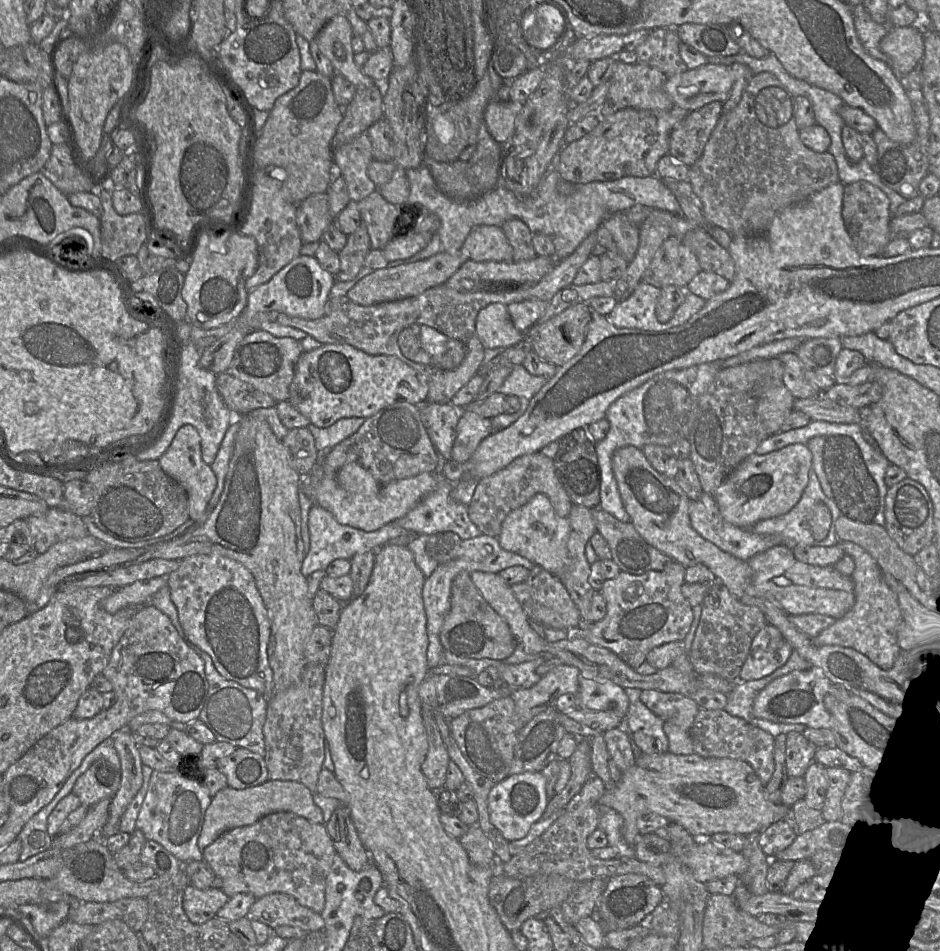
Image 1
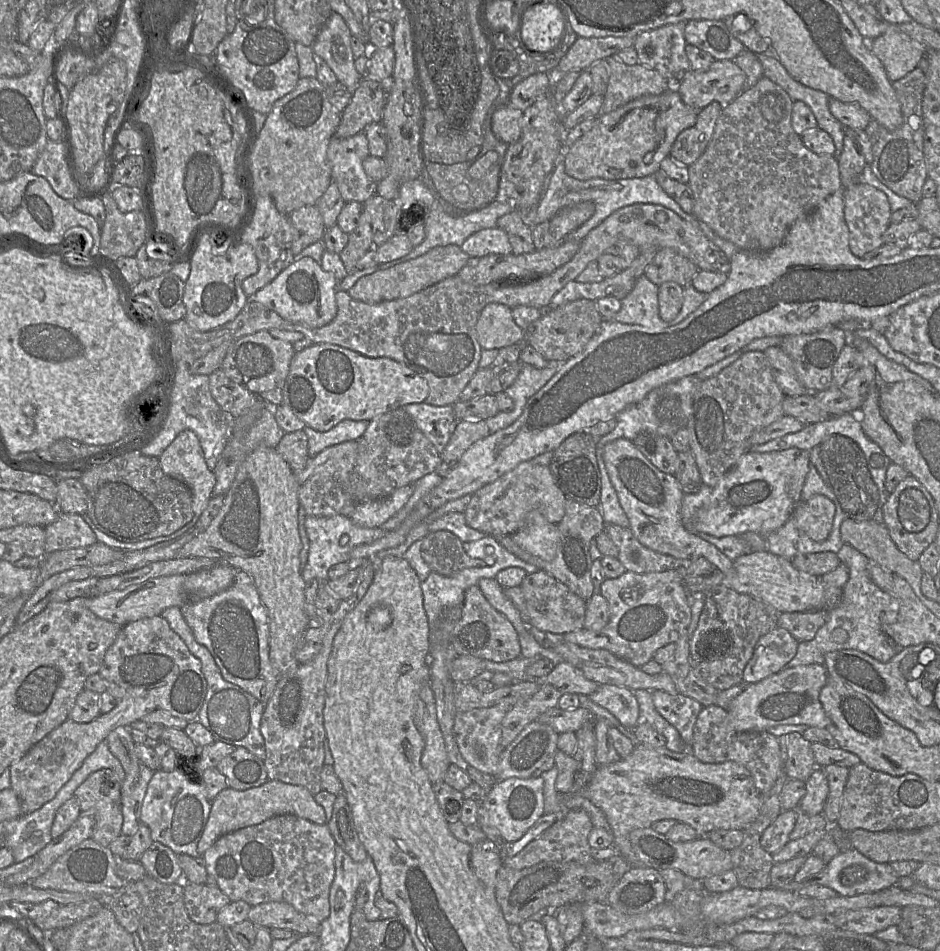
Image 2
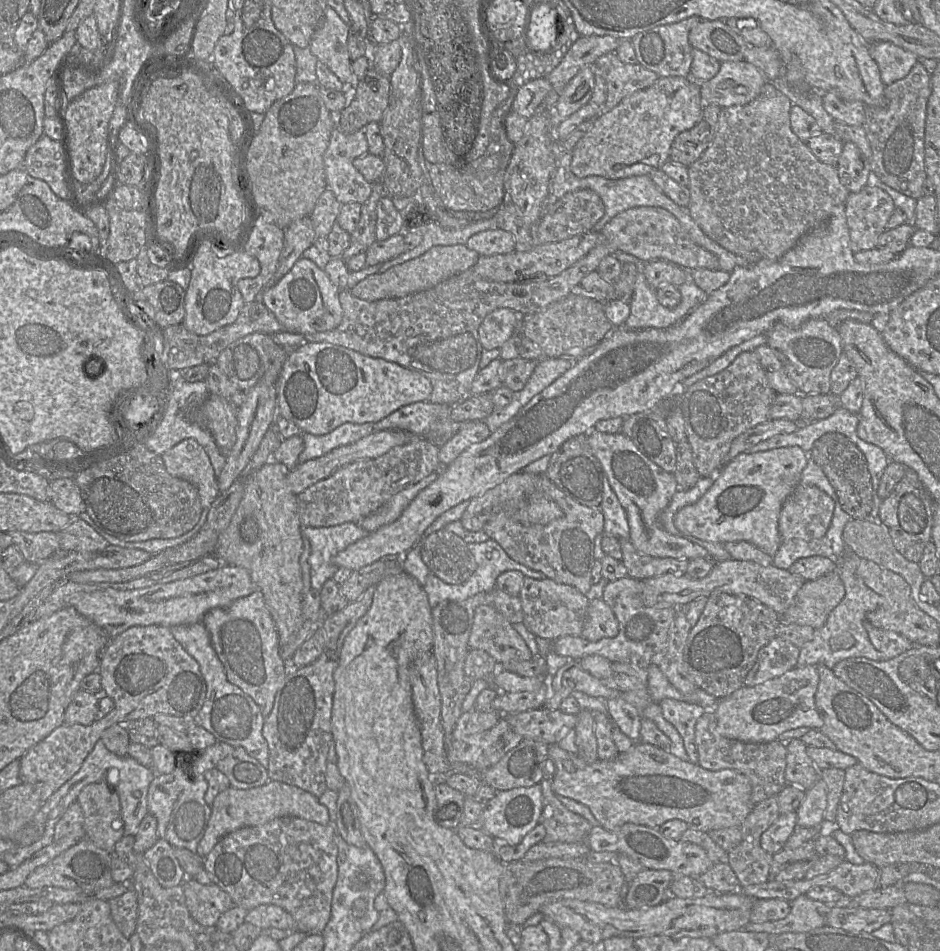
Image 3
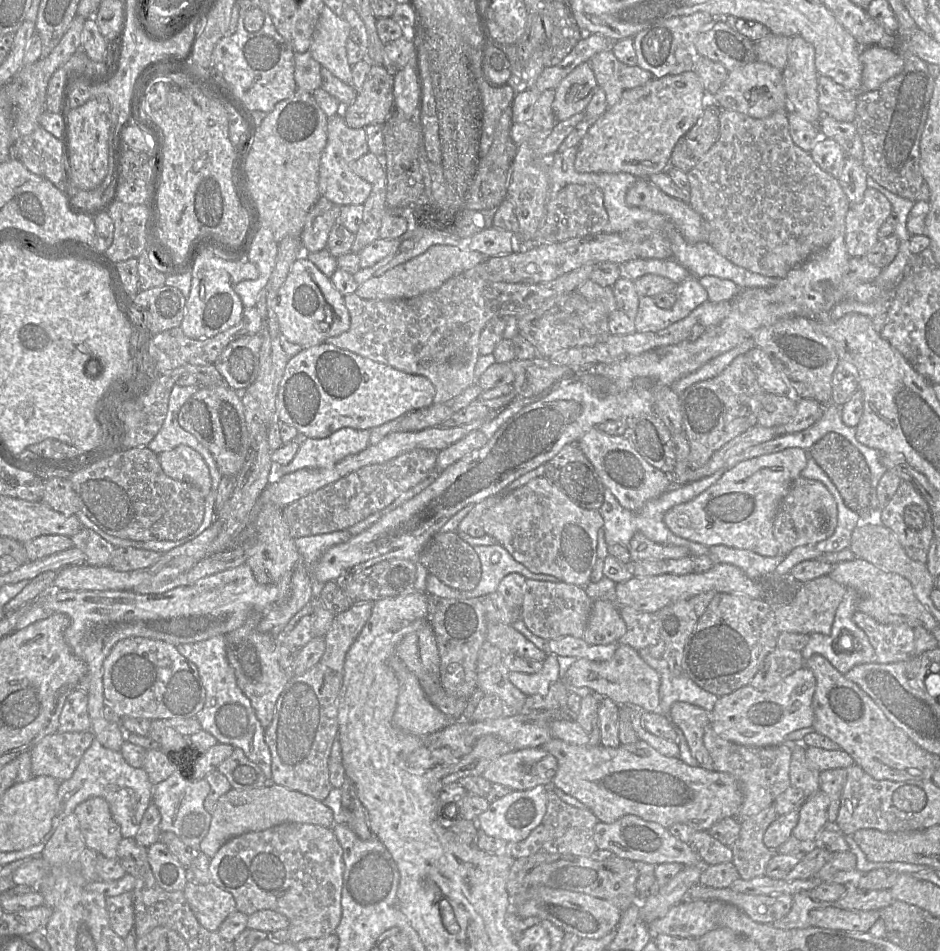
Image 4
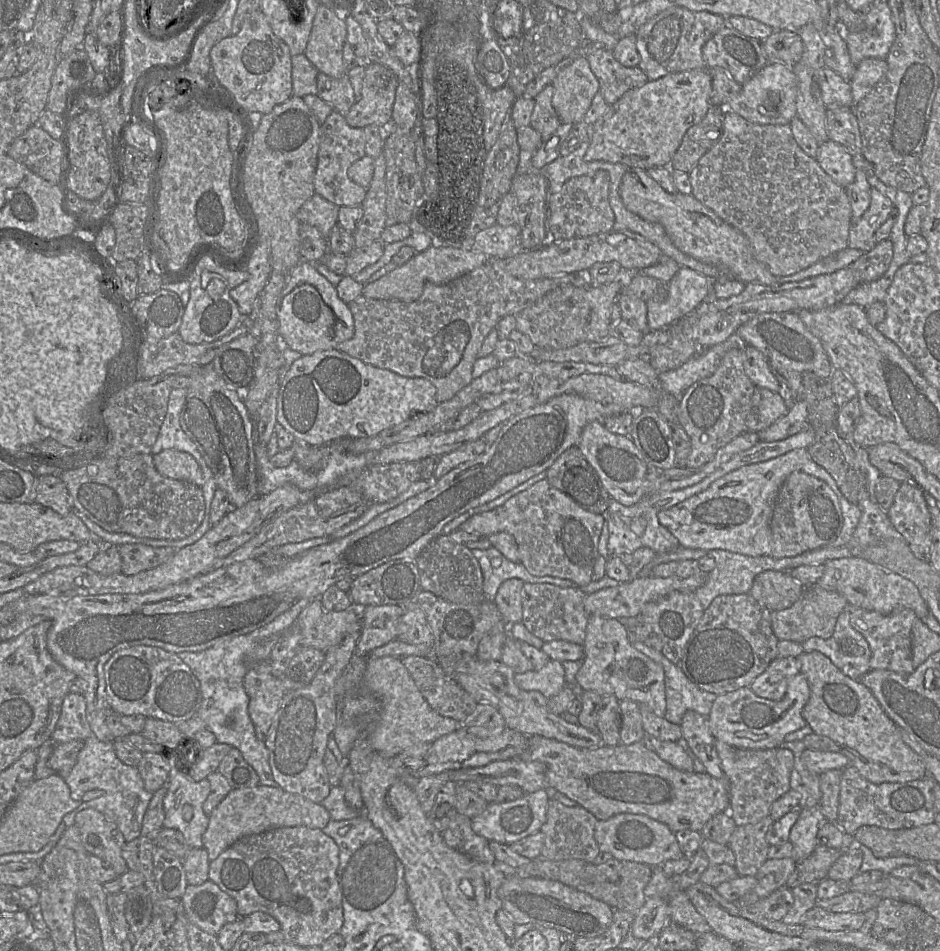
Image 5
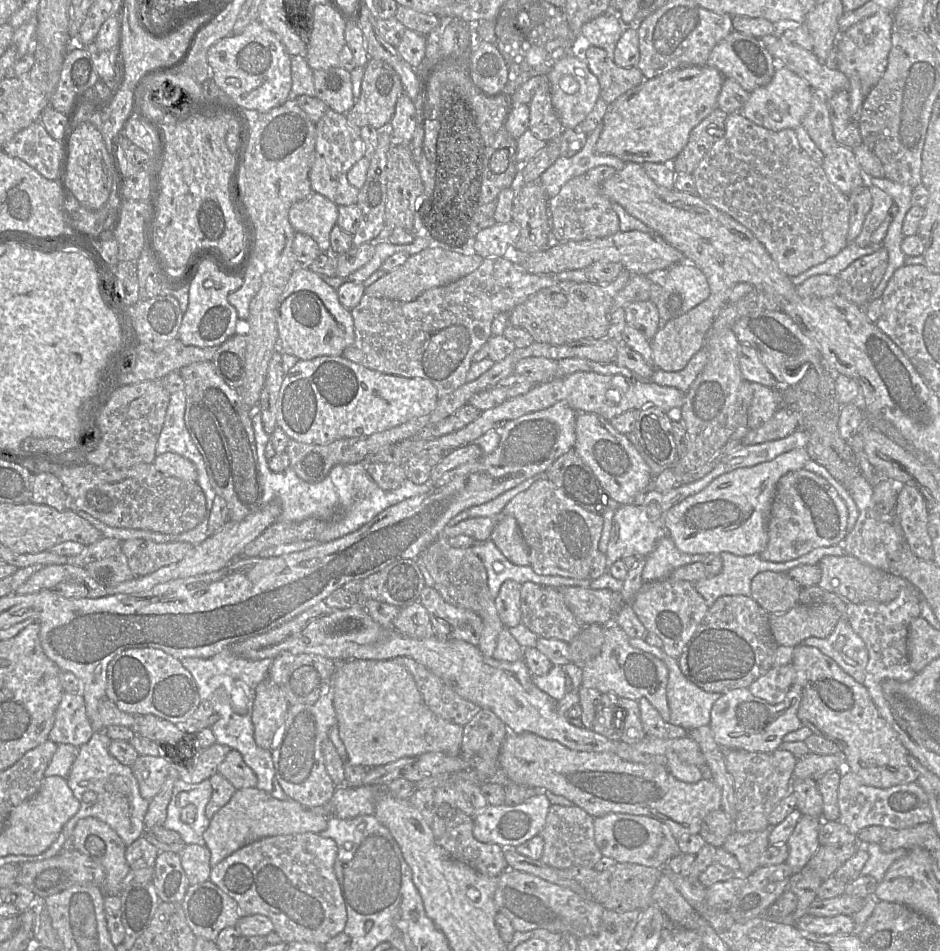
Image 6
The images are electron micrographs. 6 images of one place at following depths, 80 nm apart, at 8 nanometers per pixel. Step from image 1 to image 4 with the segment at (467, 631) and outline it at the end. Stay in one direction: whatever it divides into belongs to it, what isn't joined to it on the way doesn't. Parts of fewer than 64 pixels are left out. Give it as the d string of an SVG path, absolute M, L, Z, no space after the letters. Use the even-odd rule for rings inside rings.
M488 623L486 641L499 648L503 655L513 653L542 663L547 657L543 650L508 624Z

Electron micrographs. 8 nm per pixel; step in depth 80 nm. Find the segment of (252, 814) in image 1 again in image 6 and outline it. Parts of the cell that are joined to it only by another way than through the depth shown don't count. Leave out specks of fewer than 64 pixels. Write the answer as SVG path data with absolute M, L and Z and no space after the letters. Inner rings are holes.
M257 787L236 789L230 800L210 819L203 833L206 847L210 850L210 866L216 866L239 848L265 837L320 833L327 827L329 817L315 814L299 802L278 800Z

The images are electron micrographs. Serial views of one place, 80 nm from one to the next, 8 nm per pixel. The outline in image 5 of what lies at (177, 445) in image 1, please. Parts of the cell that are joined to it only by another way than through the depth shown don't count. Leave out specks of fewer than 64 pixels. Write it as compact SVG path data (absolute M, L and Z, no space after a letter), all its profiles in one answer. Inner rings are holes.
M166 449L153 455L153 462L157 471L164 477L187 481L200 488L204 484L202 470L188 452Z

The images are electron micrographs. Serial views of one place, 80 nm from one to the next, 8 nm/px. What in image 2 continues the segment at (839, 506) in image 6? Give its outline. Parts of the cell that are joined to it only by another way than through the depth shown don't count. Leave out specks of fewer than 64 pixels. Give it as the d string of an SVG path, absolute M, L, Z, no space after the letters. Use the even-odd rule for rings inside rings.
M814 495L806 501L799 501L792 512L799 530L805 533L810 539L816 542L824 541L830 534L835 515L834 503L823 495Z

